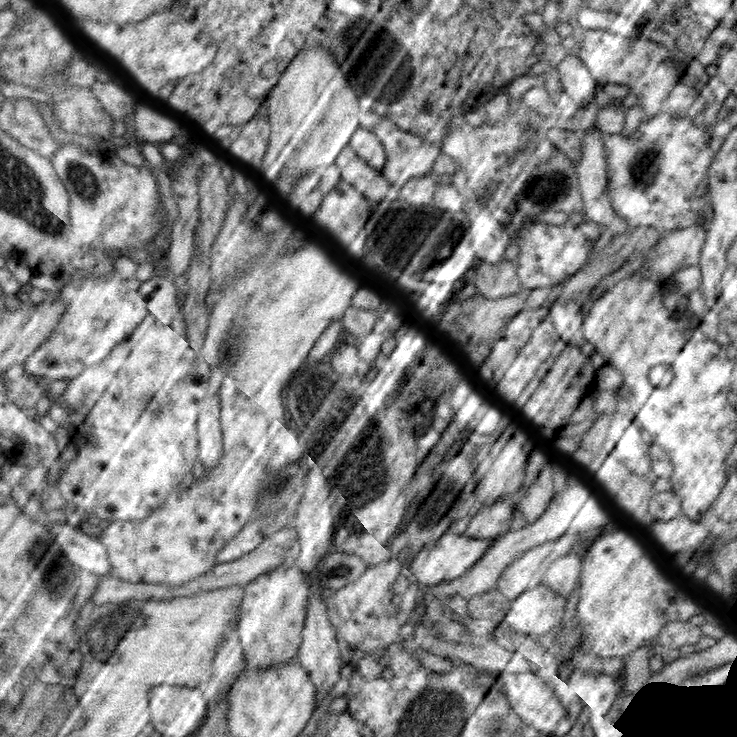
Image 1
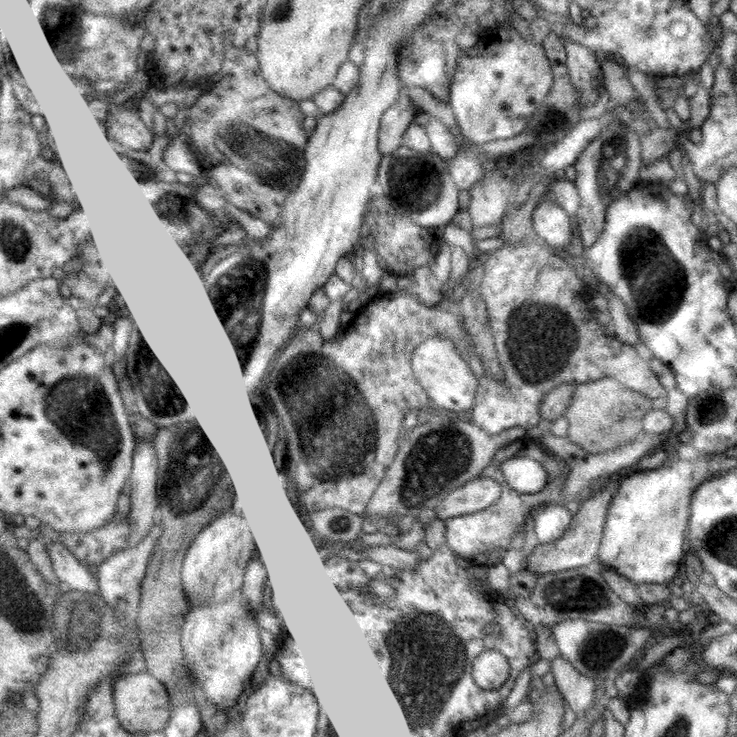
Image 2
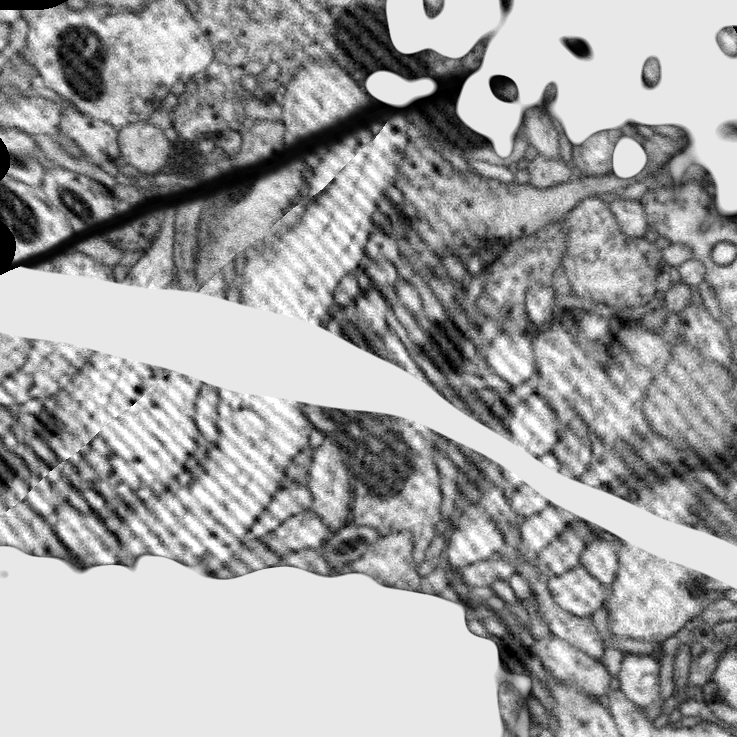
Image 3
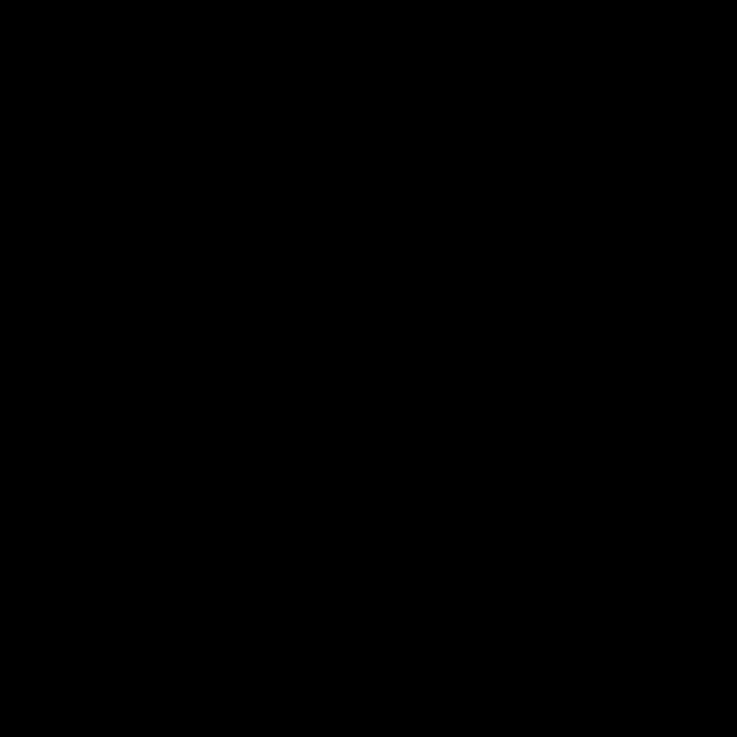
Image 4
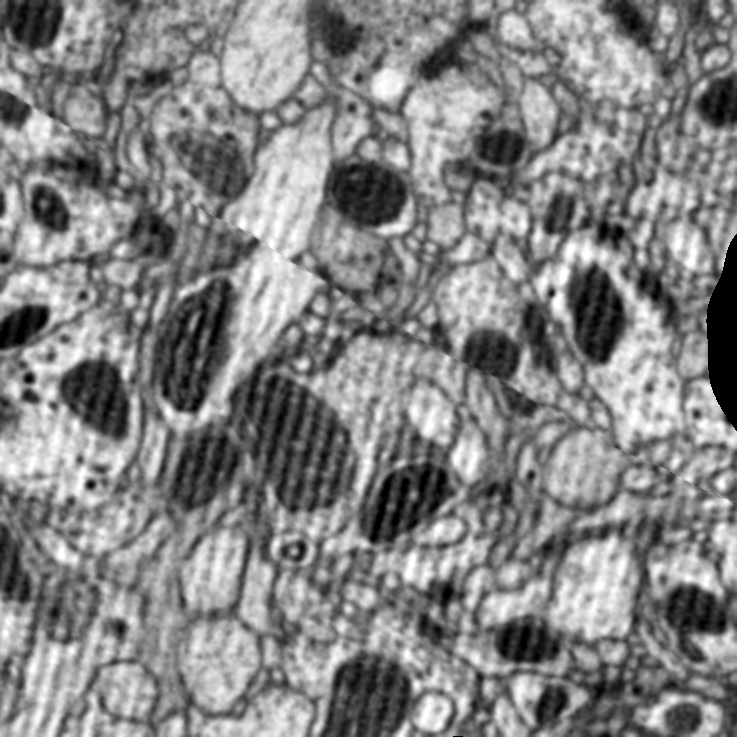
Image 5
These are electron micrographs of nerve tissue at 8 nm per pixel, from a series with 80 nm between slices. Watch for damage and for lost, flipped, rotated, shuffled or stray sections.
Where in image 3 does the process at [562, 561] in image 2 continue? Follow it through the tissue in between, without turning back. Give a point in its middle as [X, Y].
[577, 593]

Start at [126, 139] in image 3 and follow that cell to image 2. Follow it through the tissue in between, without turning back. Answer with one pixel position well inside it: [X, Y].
[124, 127]

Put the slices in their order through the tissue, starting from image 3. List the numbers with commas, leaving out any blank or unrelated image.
3, 1, 5, 2

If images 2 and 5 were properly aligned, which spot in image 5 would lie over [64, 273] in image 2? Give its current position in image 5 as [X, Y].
[100, 257]

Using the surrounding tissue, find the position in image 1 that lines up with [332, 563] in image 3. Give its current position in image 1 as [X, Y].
[308, 591]

